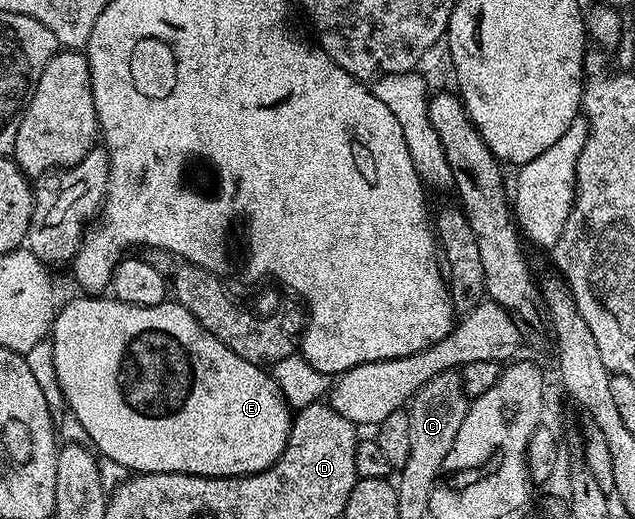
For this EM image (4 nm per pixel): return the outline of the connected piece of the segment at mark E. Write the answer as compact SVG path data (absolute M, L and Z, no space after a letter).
M110 296L83 297L87 298L75 298L72 302L67 302L64 306L62 303L62 305L58 307L55 315L55 323L51 325L51 332L49 335L49 343L51 342L51 366L55 369L55 382L59 385L59 390L63 393L64 400L67 401L66 409L73 416L77 416L77 420L81 420L81 428L85 428L85 432L87 433L87 442L90 443L102 457L113 460L117 464L121 464L128 472L138 472L141 474L200 474L202 478L239 478L242 474L260 474L261 471L269 469L270 466L274 466L277 459L281 456L281 452L287 446L287 437L291 431L291 423L293 421L293 410L292 407L288 406L287 401L283 399L281 388L275 383L274 377L272 377L268 371L266 374L266 372L263 371L266 369L264 369L260 363L250 362L241 356L237 356L237 352L233 352L233 348L221 344L221 340L217 340L217 336L213 336L209 333L184 306L180 306L179 303L174 300L168 300L156 306L134 306L133 304L118 302L116 298Z

